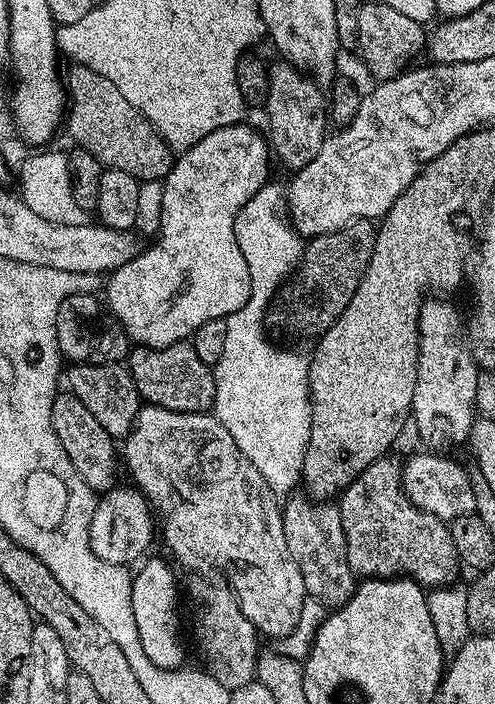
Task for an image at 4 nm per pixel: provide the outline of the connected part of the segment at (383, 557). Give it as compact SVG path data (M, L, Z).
M391 455L375 460L338 497L350 570L364 580L411 578L425 589L445 587L462 572L452 529L422 510L404 492L402 464Z

